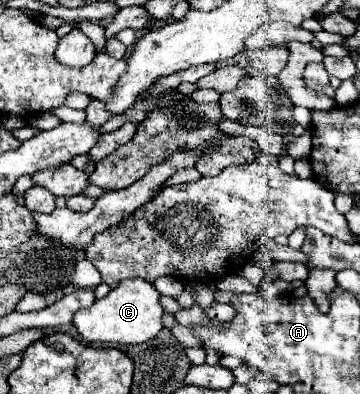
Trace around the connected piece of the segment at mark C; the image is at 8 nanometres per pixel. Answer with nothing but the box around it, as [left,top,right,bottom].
[72,280,162,344]

